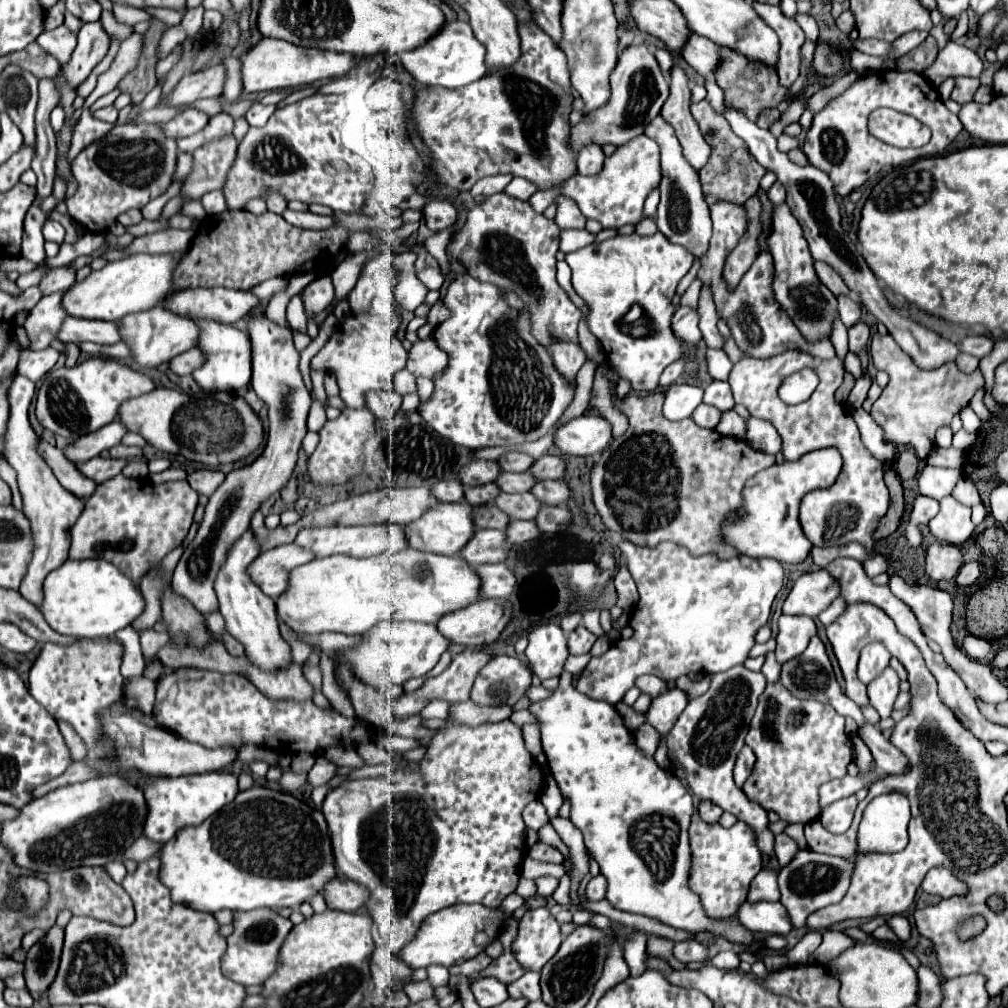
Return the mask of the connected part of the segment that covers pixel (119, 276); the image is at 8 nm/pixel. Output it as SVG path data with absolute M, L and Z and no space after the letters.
M136 254L118 262L108 262L102 270L92 270L82 282L70 286L62 296L68 316L90 320L118 320L126 314L150 310L172 292L172 272L180 254Z

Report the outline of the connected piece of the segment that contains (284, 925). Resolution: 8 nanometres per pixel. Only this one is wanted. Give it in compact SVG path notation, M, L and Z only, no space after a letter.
M258 908L250 912L236 910L234 912L234 932L226 938L228 946L222 956L222 972L226 978L242 984L242 986L252 986L252 984L264 984L266 978L276 970L276 960L278 960L278 950L292 930L292 922L288 918L282 918L278 912L270 908Z

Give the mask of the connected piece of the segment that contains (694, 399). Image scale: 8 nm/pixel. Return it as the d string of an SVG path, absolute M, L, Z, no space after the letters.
M672 384L664 392L664 408L662 414L668 420L688 418L694 408L702 402L702 388L692 384Z

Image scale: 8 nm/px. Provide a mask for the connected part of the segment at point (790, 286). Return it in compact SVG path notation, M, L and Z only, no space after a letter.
M784 204L774 206L772 212L772 230L766 238L768 252L774 258L776 276L774 276L774 294L782 308L788 312L792 322L802 330L808 340L818 340L830 334L832 318L838 314L836 296L820 282L814 270L814 260L810 258L808 242L802 236L802 228L798 220L792 216L790 208Z

